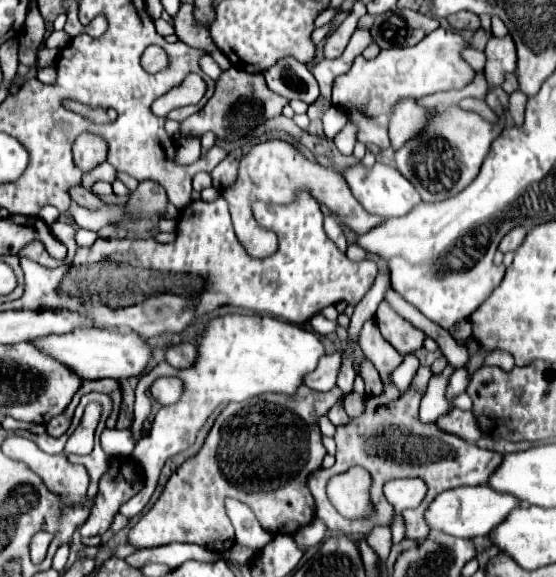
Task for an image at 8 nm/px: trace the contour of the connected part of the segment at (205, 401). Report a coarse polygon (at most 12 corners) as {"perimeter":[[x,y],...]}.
{"perimeter":[[225,314],[195,338],[175,406],[131,454],[149,502],[165,460],[195,442],[217,406],[293,394],[325,354],[315,332]]}

